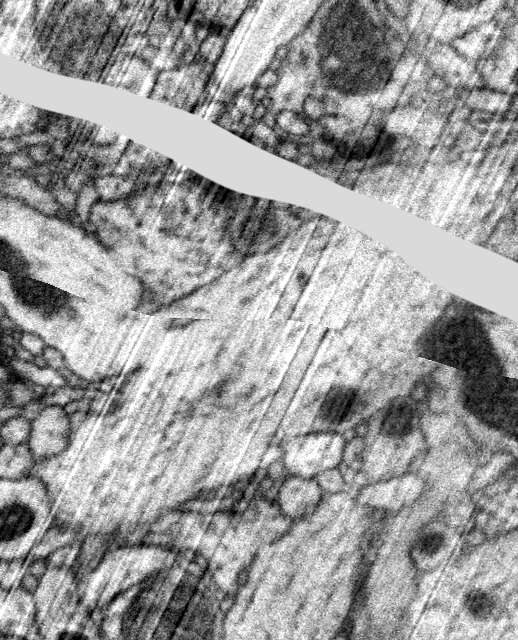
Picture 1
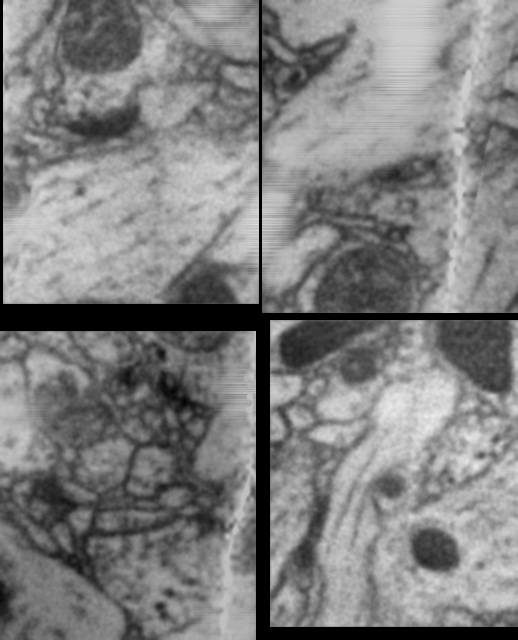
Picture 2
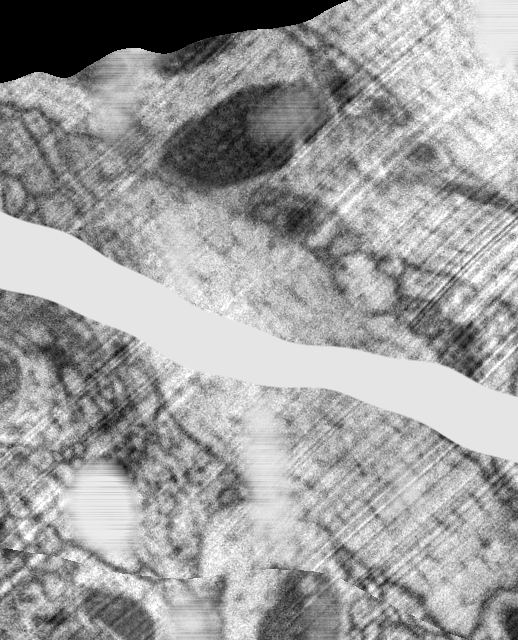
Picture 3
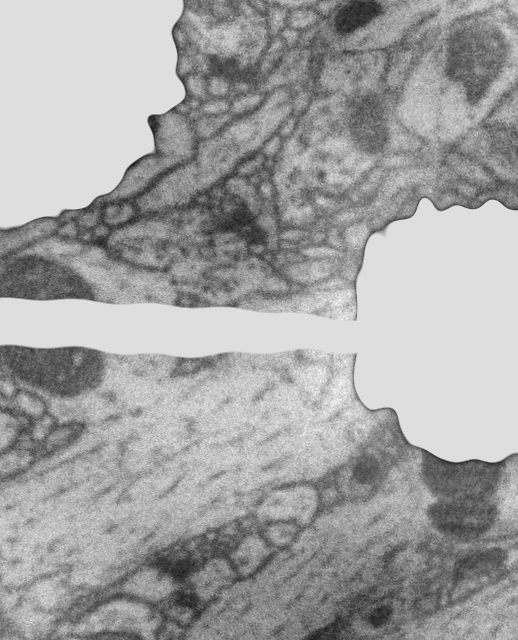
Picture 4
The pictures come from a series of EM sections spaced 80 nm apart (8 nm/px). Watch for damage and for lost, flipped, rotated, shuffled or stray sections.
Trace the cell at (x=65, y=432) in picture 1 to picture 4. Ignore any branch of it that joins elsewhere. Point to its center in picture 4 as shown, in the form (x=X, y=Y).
(x=12, y=462)

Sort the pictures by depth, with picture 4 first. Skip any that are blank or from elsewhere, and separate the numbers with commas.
4, 3, 1, 2

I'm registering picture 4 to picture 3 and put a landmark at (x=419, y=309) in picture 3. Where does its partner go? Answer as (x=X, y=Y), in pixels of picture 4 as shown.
(x=233, y=538)

